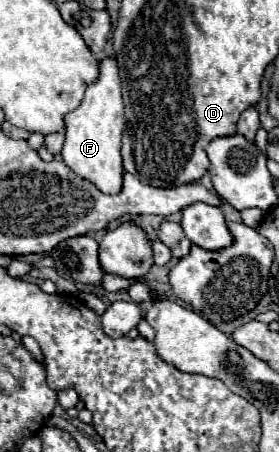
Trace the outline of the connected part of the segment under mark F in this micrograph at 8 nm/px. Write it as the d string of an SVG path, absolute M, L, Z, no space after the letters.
M115 58L99 60L99 78L85 90L85 98L65 116L65 144L61 150L63 162L81 178L93 182L101 192L121 190L121 132L125 128L125 112L121 98L121 78Z

